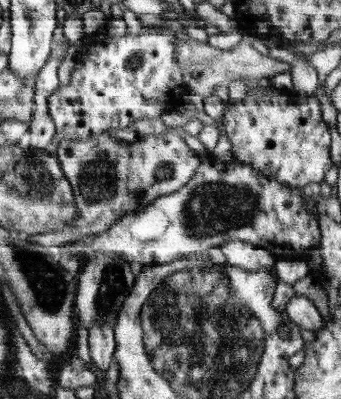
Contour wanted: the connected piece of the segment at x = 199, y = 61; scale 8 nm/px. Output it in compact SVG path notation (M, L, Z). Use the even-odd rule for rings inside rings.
M242 35L242 41L238 47L230 49L230 51L220 51L220 49L214 49L212 45L208 43L200 43L192 37L184 39L184 41L176 41L174 45L174 63L178 63L178 69L182 71L182 77L188 85L188 91L196 93L196 95L202 95L202 97L210 97L210 91L214 85L226 85L230 83L232 79L248 79L248 81L258 81L262 77L268 77L272 79L274 75L280 75L280 73L290 73L290 67L288 63L284 61L278 61L278 59L270 59L268 55L260 55L256 53L252 47L250 47L250 41L252 41L254 35Z

